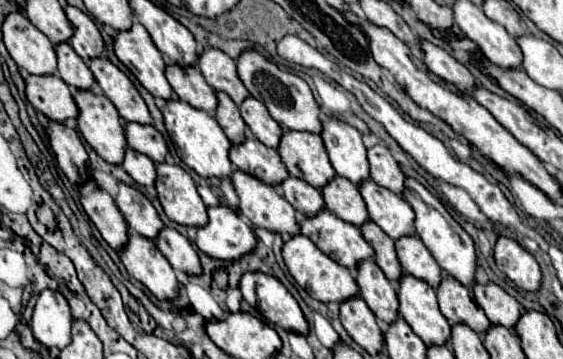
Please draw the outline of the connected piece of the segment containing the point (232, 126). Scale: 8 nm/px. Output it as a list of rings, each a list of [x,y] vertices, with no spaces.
[[[219,94],[219,106],[215,112],[215,120],[219,122],[219,126],[223,128],[223,132],[227,134],[227,138],[237,146],[241,142],[245,142],[247,138],[247,124],[239,114],[239,106],[235,102],[231,102],[231,98],[227,98],[227,94]]]

